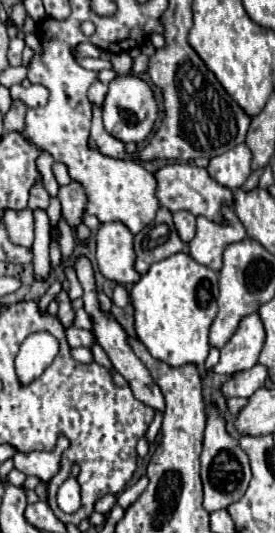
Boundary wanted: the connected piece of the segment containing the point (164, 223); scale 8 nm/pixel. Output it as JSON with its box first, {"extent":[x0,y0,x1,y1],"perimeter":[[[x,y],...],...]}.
{"extent":[134,208,184,274],"perimeter":[[[160,208],[154,222],[134,236],[134,250],[136,250],[136,270],[140,274],[146,274],[154,262],[160,262],[184,250],[184,242],[180,240],[174,228],[170,210]]]}

